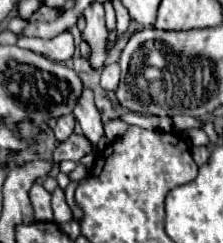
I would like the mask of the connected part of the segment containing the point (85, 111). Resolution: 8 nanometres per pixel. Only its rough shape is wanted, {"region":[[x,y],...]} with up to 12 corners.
{"region":[[83,87],[73,115],[93,145],[105,135],[93,91]]}

